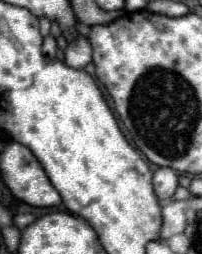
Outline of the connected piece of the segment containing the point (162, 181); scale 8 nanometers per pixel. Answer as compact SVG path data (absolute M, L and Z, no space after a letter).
M157 168L153 174L153 186L155 186L155 194L159 196L159 200L173 198L179 186L179 176L171 168Z

